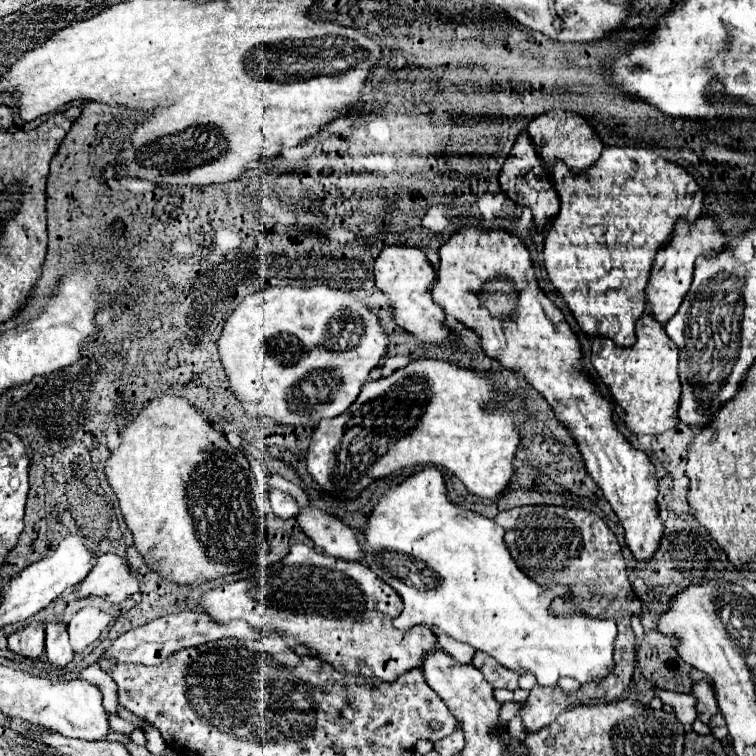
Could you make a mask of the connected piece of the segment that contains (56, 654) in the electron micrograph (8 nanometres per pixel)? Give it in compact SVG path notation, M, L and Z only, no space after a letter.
M46 624L46 658L56 670L64 670L72 662L74 652L64 624Z

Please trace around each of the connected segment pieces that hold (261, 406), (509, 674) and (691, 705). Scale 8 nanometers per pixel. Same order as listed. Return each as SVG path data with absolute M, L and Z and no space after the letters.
M284 286L284 288L266 288L266 290L260 290L256 294L246 296L240 302L240 306L232 312L232 316L226 320L226 324L222 328L220 342L218 342L218 348L220 348L218 352L220 352L220 362L226 370L230 390L234 392L234 396L240 402L246 416L250 416L250 418L270 418L270 420L284 424L284 426L314 426L322 418L334 418L334 416L340 416L344 410L348 410L348 406L358 398L360 388L366 382L372 368L378 366L382 354L386 352L386 344L388 344L388 334L380 326L378 316L372 310L366 310L366 306L362 306L360 300L352 292L342 292L342 290L328 292L326 286L314 286L314 288Z
M478 652L474 656L472 664L484 674L484 678L492 684L492 688L506 688L506 690L516 690L518 688L518 674L500 666L488 654Z
M656 690L656 696L674 708L676 718L686 726L696 720L696 700L692 694L676 694L670 690Z

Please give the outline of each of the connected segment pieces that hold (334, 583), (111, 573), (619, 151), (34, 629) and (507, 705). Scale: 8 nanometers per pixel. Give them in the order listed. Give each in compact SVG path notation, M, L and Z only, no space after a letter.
M294 544L290 548L290 554L272 568L274 574L252 576L248 580L230 582L206 592L200 600L200 606L218 622L246 620L256 630L268 628L294 636L300 644L306 644L308 648L320 652L318 658L330 662L340 674L376 676L386 682L392 682L398 676L410 672L412 668L420 668L426 654L438 648L438 640L430 628L414 628L412 632L400 632L392 626L392 620L404 608L402 598L392 586L380 580L364 564L348 564L348 560L336 560L324 556L322 552L314 552L306 544Z
M102 554L94 560L88 576L76 584L76 598L100 596L110 604L120 604L134 592L138 592L140 582L136 572L128 572L124 562L116 554Z
M632 146L604 148L600 160L584 174L572 174L566 164L554 164L552 184L560 196L560 212L552 220L544 242L548 278L566 300L584 334L604 336L616 346L630 348L636 342L634 326L644 314L644 284L648 284L652 260L678 220L694 222L700 216L704 204L702 188L682 166L666 162L648 148Z
M34 622L34 624L28 624L26 628L14 632L8 638L8 648L14 654L20 654L24 658L40 660L44 656L44 624Z
M514 701L505 702L502 704L499 715L502 719L502 724L507 726L509 721L522 709L524 705L520 705Z

